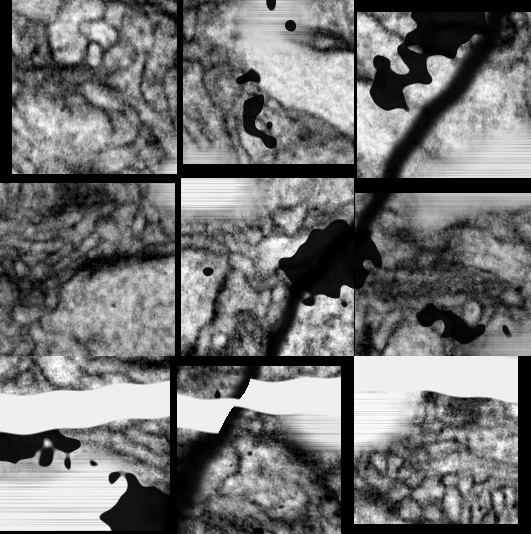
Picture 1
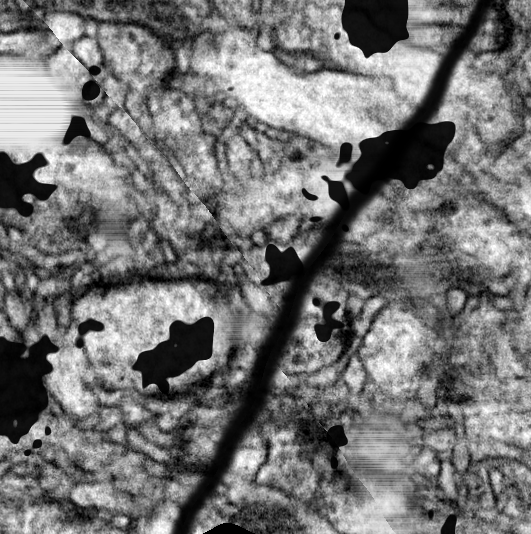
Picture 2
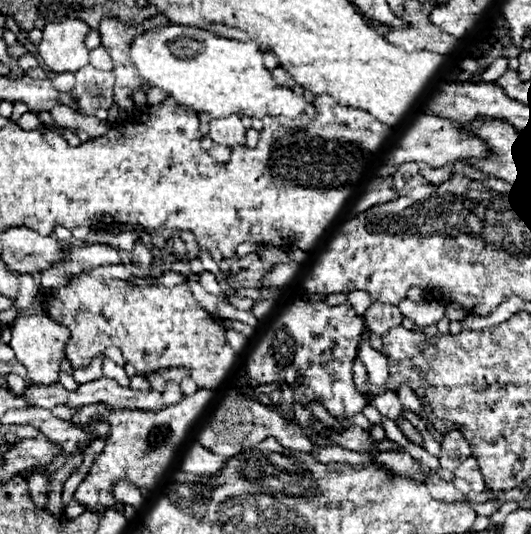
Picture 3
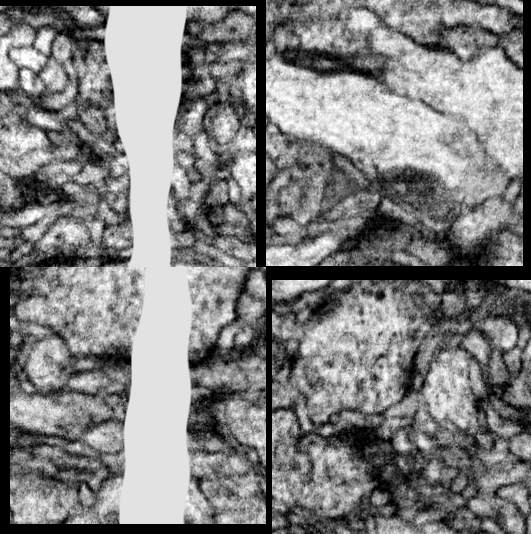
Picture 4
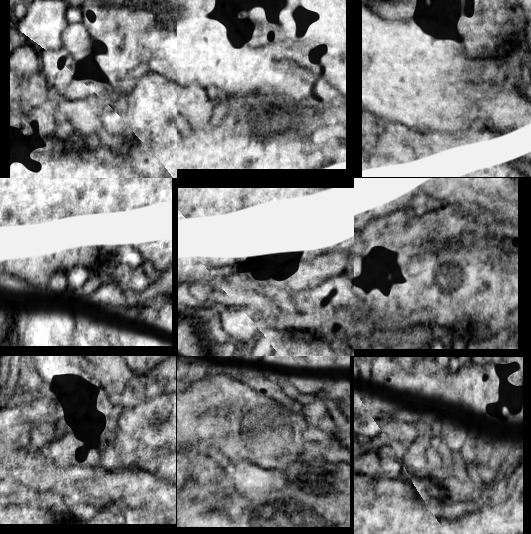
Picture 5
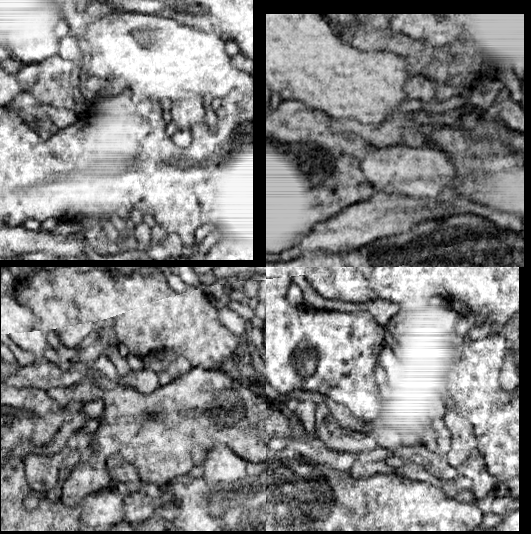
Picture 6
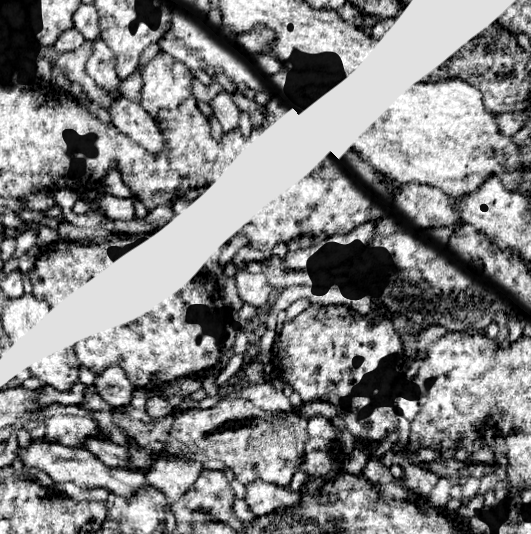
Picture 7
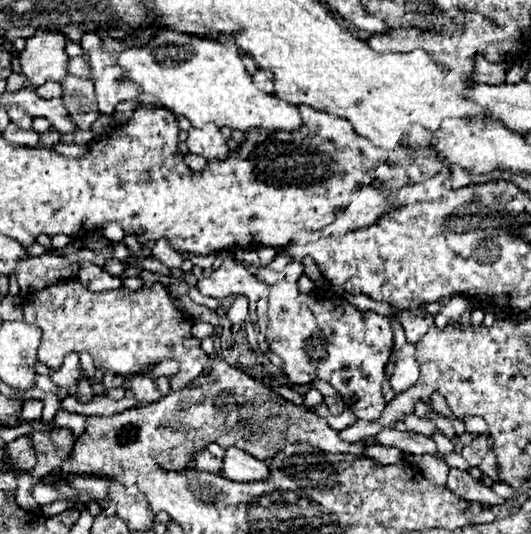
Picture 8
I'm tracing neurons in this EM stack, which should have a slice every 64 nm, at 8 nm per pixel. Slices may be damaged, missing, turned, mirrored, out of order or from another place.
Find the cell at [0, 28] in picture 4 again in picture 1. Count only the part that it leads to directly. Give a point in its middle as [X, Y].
[41, 6]

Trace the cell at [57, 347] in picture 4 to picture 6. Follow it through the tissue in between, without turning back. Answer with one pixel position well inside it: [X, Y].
[6, 325]

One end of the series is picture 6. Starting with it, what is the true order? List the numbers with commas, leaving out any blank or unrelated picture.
6, 3, 8, 5, 7, 2, 1, 4

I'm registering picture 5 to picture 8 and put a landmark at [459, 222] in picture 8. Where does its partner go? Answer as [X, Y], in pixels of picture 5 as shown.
[421, 250]

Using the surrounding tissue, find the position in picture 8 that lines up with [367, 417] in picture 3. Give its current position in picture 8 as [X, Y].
[396, 415]

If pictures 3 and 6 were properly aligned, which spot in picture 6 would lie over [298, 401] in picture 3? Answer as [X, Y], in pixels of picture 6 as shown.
[319, 409]

